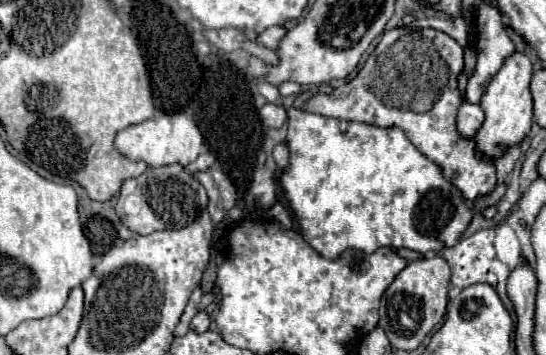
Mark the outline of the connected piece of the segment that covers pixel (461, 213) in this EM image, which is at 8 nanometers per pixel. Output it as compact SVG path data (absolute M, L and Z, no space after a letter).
M288 108L286 144L290 148L290 164L278 178L278 184L304 240L328 260L338 260L340 254L350 248L362 250L364 254L380 246L410 248L420 254L430 250L438 252L454 246L472 222L472 212L462 192L444 178L440 166L428 160L398 126L382 128Z

